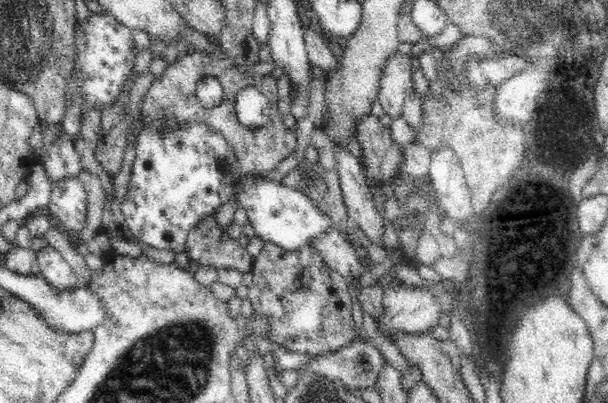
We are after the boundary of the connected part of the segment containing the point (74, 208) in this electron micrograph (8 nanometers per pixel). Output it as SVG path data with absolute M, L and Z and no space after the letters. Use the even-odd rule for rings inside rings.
M76 177L61 179L51 191L50 213L62 225L81 233L85 228L88 209L87 193L83 183Z

